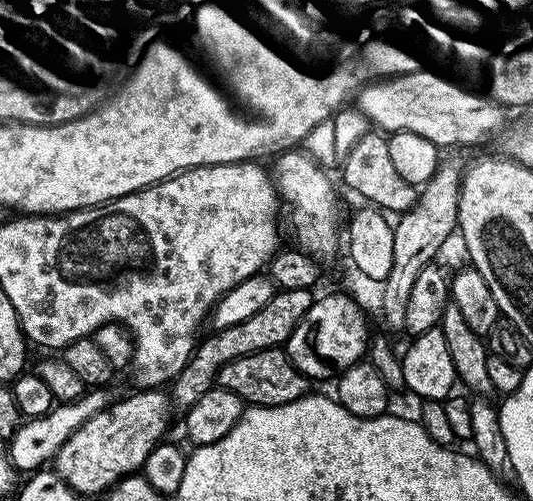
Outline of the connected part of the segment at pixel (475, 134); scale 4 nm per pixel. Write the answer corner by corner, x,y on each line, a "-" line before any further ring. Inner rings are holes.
422,68
365,83
355,95
355,106
381,132
415,132
415,136
423,136
423,140
431,140
439,148
477,146
484,138
496,135
507,122
506,111
481,94
472,94
459,83

